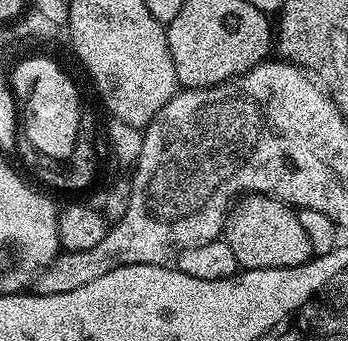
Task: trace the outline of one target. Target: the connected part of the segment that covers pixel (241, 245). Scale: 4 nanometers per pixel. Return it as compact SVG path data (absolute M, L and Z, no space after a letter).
M247 194L234 201L223 225L223 239L232 247L242 269L279 269L301 265L312 257L311 243L301 226L299 214L290 204L272 196Z

